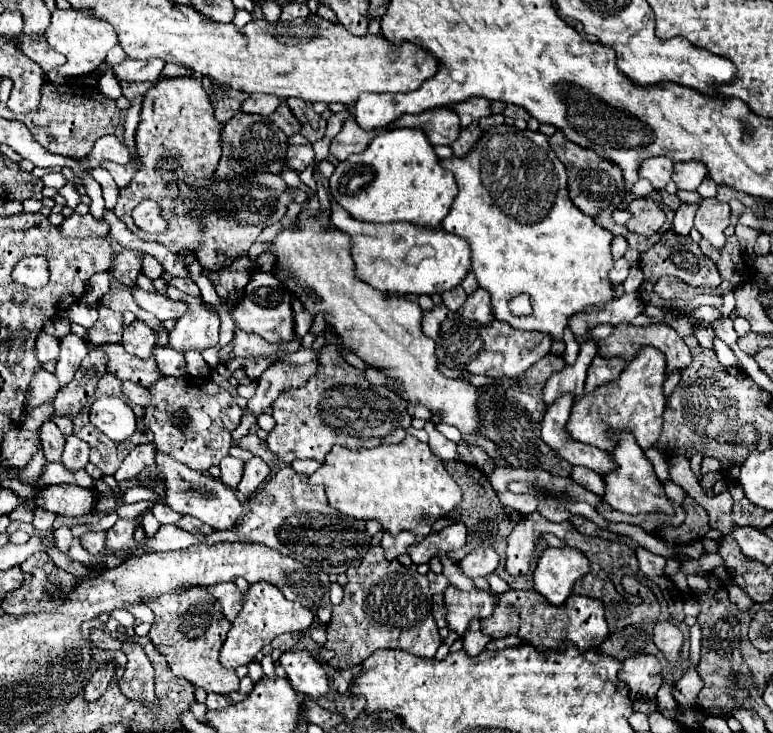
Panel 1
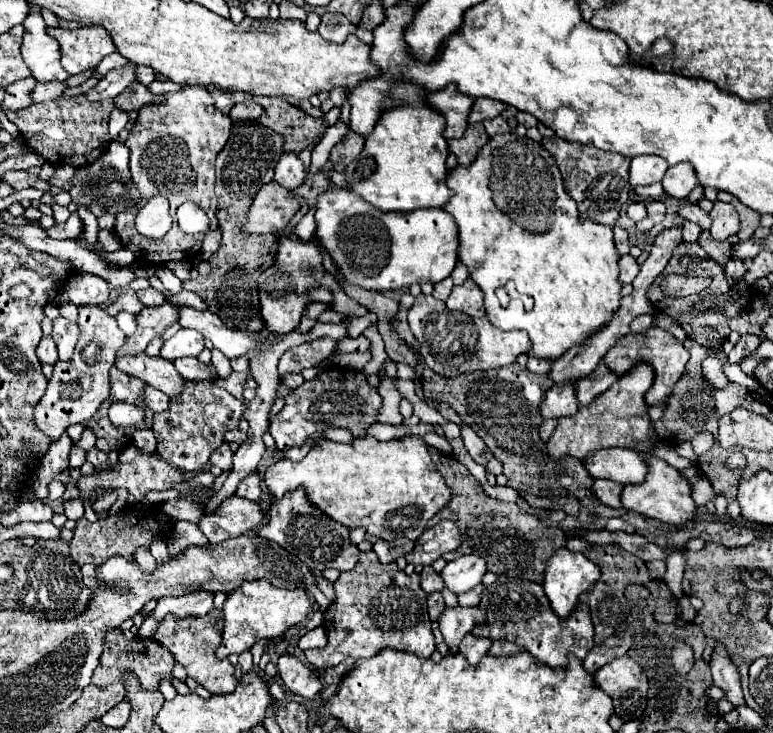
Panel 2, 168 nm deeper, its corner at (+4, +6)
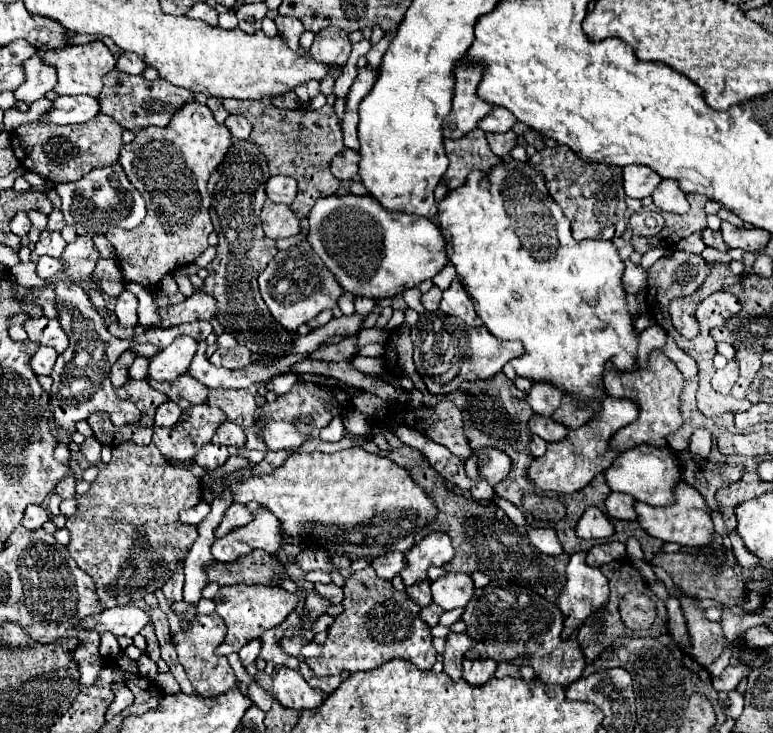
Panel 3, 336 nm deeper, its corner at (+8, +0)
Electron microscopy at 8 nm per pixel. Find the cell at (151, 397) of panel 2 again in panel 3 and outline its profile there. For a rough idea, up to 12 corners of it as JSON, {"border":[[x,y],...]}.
{"border":[[164,402],[156,408],[156,426],[174,426],[180,410]]}

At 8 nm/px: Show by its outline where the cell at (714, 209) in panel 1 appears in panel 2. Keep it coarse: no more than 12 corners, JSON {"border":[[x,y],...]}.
{"border":[[714,202],[710,212],[714,240],[726,240],[740,230],[734,206]]}

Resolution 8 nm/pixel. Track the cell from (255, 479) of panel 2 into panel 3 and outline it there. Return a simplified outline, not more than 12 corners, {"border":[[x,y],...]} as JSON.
{"border":[[234,502],[216,528],[224,536],[230,528],[248,524],[258,504]]}

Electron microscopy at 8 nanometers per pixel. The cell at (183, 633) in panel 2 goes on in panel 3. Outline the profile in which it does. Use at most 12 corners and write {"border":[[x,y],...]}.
{"border":[[196,614],[170,638],[194,692],[214,698],[236,684],[216,654],[226,626]]}

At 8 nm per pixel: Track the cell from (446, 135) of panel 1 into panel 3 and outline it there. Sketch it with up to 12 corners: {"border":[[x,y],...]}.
{"border":[[480,66],[454,70],[452,112],[444,138],[476,128],[492,104],[476,96]]}

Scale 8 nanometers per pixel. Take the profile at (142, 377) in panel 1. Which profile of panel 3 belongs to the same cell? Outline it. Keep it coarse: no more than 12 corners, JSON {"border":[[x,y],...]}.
{"border":[[190,374],[174,382],[158,382],[148,376],[154,390],[164,392],[180,408],[206,402],[208,388]]}

